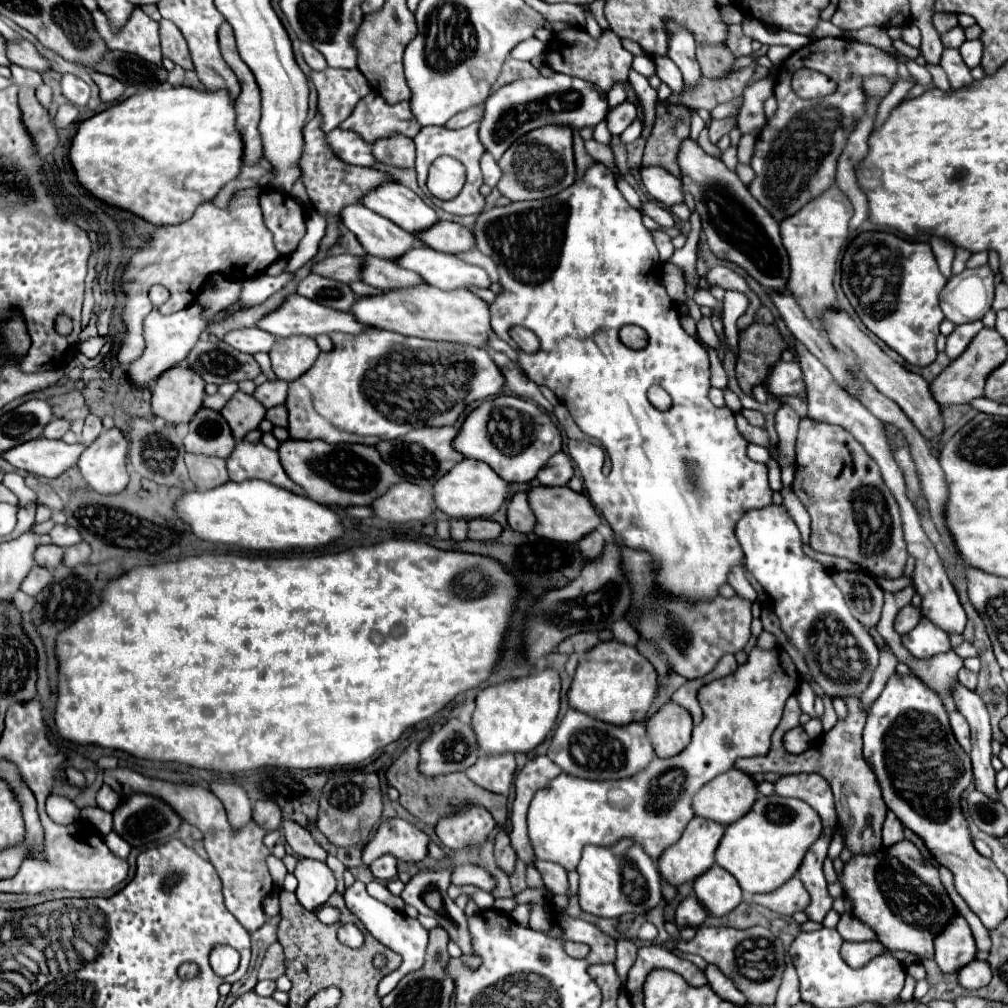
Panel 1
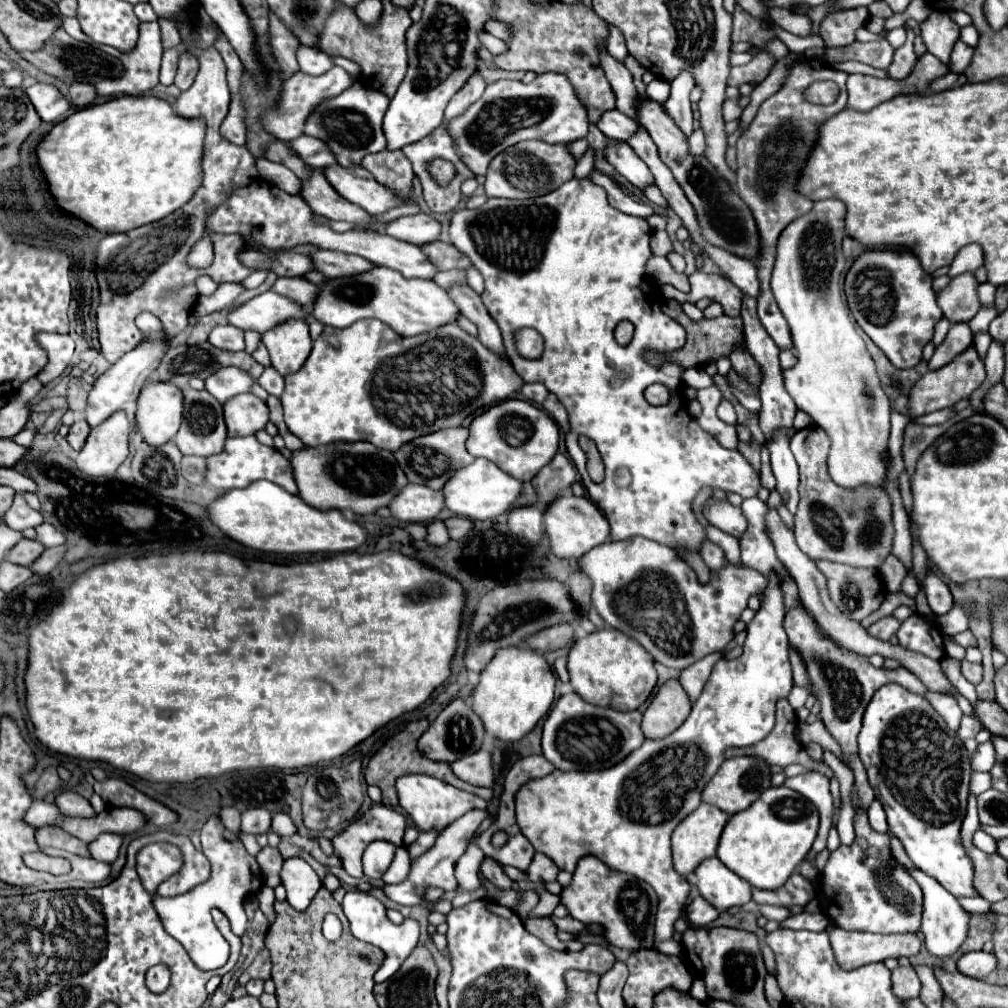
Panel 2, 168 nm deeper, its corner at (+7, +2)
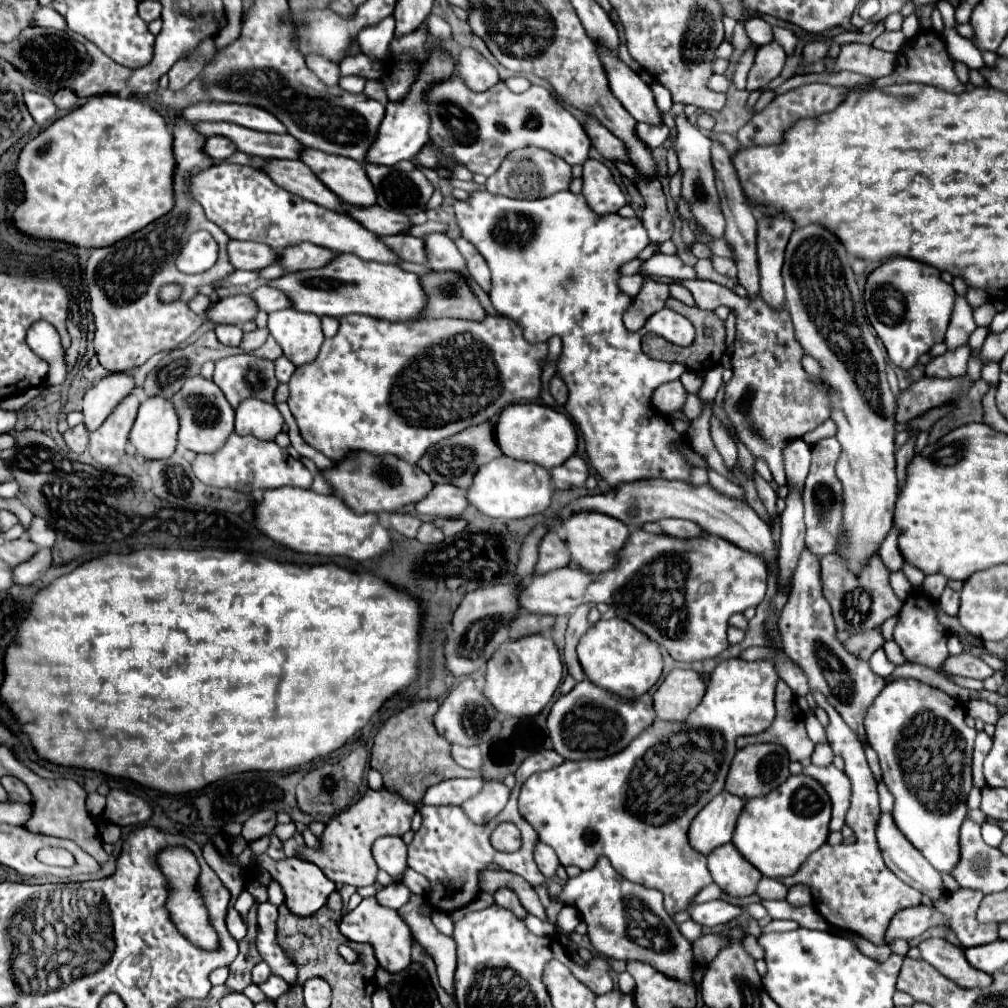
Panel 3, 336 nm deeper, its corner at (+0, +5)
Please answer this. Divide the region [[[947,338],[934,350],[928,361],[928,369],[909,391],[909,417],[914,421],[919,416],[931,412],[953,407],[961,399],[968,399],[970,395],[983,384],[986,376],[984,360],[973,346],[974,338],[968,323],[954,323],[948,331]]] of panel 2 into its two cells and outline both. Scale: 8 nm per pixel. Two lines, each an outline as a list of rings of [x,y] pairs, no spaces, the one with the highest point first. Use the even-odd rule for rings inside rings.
[[[968,323],[951,324],[948,332],[947,338],[936,347],[935,353],[928,361],[930,371],[936,371],[936,369],[941,369],[941,367],[951,363],[955,357],[973,345],[974,338]]]
[[[973,345],[969,346],[965,352],[955,357],[951,363],[941,367],[941,369],[936,369],[936,371],[927,371],[913,384],[908,393],[910,419],[914,421],[919,416],[953,407],[961,399],[967,400],[975,392],[975,389],[983,384],[985,376],[984,360],[979,358],[979,354],[977,354]]]

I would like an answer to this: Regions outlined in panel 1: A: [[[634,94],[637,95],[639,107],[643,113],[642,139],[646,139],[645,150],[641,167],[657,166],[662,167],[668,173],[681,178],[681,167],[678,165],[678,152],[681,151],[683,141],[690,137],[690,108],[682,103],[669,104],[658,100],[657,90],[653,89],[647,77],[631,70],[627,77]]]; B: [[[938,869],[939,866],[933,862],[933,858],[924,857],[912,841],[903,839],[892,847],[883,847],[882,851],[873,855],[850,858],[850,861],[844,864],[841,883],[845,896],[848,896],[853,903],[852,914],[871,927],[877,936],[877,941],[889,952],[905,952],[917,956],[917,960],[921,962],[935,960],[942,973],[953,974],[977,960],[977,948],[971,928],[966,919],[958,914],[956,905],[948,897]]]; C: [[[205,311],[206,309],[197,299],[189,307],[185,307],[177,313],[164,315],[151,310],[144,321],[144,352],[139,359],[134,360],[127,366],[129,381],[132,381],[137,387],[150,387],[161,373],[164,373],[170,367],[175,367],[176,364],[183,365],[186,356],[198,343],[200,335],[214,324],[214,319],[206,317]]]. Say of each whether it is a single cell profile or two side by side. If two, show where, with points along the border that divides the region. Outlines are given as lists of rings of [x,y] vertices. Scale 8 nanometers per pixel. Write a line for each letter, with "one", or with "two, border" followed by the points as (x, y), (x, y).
A: two, border (658, 100), (654, 108), (653, 128), (646, 139)
B: two, border (957, 914), (934, 937), (933, 959)
C: one

